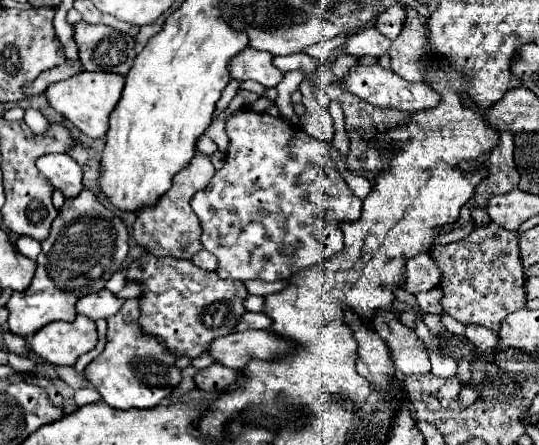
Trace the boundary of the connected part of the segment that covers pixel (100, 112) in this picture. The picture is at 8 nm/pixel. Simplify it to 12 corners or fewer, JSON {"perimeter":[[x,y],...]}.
{"perimeter":[[69,77],[47,87],[49,105],[87,137],[105,137],[125,79]]}

